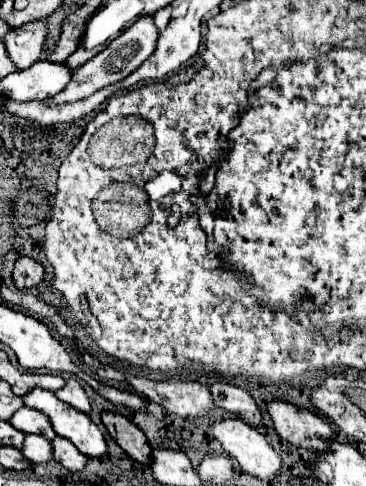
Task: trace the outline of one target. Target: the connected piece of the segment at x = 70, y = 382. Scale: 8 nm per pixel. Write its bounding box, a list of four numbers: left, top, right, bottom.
[55,379,91,413]

